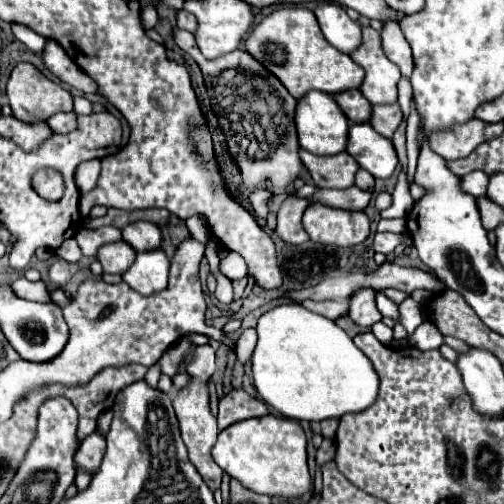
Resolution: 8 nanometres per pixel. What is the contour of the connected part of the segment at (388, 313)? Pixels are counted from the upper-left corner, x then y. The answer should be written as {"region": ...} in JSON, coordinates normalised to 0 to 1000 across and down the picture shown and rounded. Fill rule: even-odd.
{"region":[[[748,581],[748,613],[760,629],[776,629],[792,637],[792,609],[776,593],[768,593],[760,581]]]}

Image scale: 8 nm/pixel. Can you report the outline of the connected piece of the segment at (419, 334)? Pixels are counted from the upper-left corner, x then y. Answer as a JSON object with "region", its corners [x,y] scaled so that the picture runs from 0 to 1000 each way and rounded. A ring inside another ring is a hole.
{"region":[[[839,637],[815,673],[815,685],[835,692],[835,696],[851,696],[851,692],[871,692],[879,685],[879,665],[871,661],[871,653],[855,641],[855,637]]]}

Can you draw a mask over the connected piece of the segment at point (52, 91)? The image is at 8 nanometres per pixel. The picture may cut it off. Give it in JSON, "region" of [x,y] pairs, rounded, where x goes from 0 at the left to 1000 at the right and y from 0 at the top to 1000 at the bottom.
{"region":[[[34,125],[22,141],[22,153],[12,169],[12,190],[18,212],[26,216],[26,232],[50,244],[73,244],[93,240],[113,220],[141,220],[145,216],[145,192],[133,177],[113,169],[109,161],[93,157],[69,129],[62,125]]]}

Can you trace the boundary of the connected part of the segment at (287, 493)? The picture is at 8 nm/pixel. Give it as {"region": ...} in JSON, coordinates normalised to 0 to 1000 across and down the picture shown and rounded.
{"region":[[[526,823],[462,839],[435,859],[435,875],[423,887],[423,911],[446,938],[478,954],[478,962],[502,978],[577,994],[601,986],[621,966],[609,923],[609,867],[601,847],[581,831]]]}

